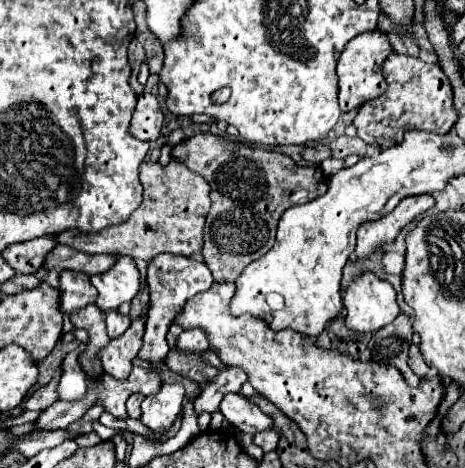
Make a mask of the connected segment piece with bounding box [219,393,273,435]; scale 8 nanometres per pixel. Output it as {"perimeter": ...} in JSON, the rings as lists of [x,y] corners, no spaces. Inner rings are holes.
{"perimeter":[[[227,393],[223,397],[223,403],[219,405],[221,413],[227,417],[227,421],[235,427],[239,427],[243,433],[255,435],[263,429],[273,429],[271,419],[245,395],[241,393]]]}

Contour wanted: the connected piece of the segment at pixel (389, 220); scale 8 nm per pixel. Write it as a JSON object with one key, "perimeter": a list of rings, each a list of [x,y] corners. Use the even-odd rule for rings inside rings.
{"perimeter":[[[413,195],[407,199],[401,199],[399,205],[391,213],[383,215],[381,219],[359,227],[357,247],[351,253],[351,261],[367,257],[371,251],[381,247],[383,243],[393,241],[409,221],[413,221],[417,215],[425,213],[433,205],[435,205],[435,199],[431,195]]]}

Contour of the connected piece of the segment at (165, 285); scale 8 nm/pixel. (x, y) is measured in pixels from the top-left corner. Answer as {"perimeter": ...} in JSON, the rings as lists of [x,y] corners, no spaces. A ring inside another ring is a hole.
{"perimeter":[[[161,253],[155,259],[151,259],[147,267],[147,287],[149,287],[149,317],[145,323],[145,337],[143,347],[139,351],[139,359],[145,361],[163,361],[169,353],[169,345],[165,341],[165,335],[175,321],[175,317],[183,311],[183,305],[193,295],[207,291],[213,285],[211,271],[205,263],[195,261],[191,257]]]}

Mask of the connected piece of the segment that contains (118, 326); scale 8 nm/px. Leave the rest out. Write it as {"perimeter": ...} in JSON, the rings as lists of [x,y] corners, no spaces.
{"perimeter":[[[109,311],[107,313],[107,333],[109,337],[119,337],[127,327],[131,325],[131,319],[127,315],[121,315],[119,311]]]}

